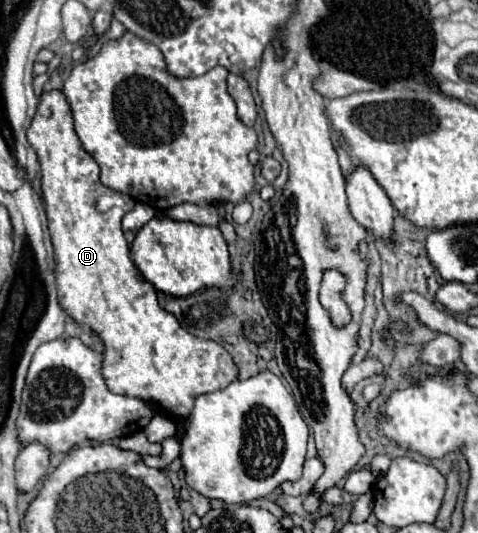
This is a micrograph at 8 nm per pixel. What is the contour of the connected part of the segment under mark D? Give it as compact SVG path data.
M53 89L41 93L37 113L27 129L27 139L37 153L41 165L41 183L49 233L55 249L55 277L59 291L59 305L79 323L89 325L105 343L105 369L103 377L113 393L141 397L159 403L163 409L177 417L187 417L193 403L203 393L225 389L235 377L237 367L229 353L215 341L193 337L181 329L179 321L159 307L155 287L145 281L129 257L129 245L121 231L121 217L135 207L129 195L105 187L99 181L97 161L83 149L73 127L73 113L63 91Z

